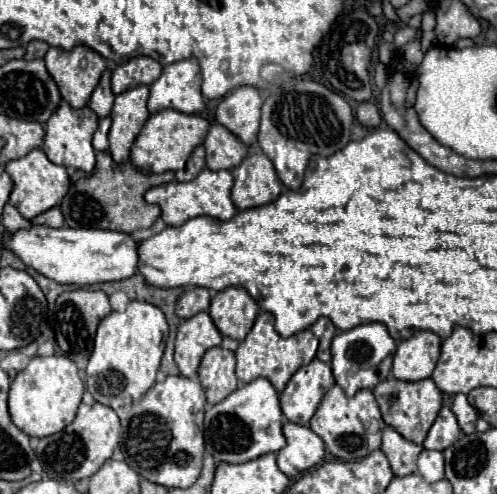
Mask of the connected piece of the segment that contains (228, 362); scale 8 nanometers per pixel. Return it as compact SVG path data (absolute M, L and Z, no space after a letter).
M225 348L207 350L199 366L199 380L209 404L227 398L239 384L235 376L235 354Z

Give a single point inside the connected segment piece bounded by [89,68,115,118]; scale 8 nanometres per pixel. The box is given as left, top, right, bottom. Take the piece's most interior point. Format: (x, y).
(102, 100)

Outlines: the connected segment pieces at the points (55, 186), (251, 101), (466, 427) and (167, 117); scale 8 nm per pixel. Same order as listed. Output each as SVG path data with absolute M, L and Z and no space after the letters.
M35 148L27 156L11 160L5 170L13 178L13 206L19 210L19 214L27 220L33 220L37 214L57 206L63 196L69 190L69 176L65 166L57 166L49 162L49 158L43 154L43 150Z
M239 86L231 90L217 106L217 122L237 134L241 142L253 146L257 142L261 94L255 86Z
M457 394L457 396L455 396L451 410L455 412L461 430L463 430L465 434L473 434L473 432L475 432L475 422L477 422L477 416L479 416L479 414L477 414L477 410L467 402L467 396L465 396L465 394Z
M163 110L163 112L151 114L131 146L129 160L137 168L147 170L147 172L155 172L155 174L163 174L167 170L177 172L185 168L187 158L191 156L193 148L205 140L207 130L209 130L209 122L195 114L189 116L189 114L175 112L175 110Z

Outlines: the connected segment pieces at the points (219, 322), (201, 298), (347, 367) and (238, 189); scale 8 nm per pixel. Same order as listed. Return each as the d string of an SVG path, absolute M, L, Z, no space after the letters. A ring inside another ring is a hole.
M225 288L211 300L209 316L223 336L241 342L257 318L259 306L243 288Z
M187 288L181 298L177 300L177 306L175 306L175 314L181 318L181 320L187 320L199 312L207 312L209 308L209 300L211 300L211 294L207 288Z
M377 322L363 324L347 332L339 332L331 342L331 354L333 354L331 368L333 368L335 382L343 388L347 396L353 396L357 390L373 388L375 384L379 384L379 380L387 378L391 366L381 366L381 364L385 364L385 360L389 360L395 354L395 342L383 324Z
M263 152L249 154L243 158L241 166L233 168L231 172L235 178L231 198L239 210L269 204L283 190L271 160Z

